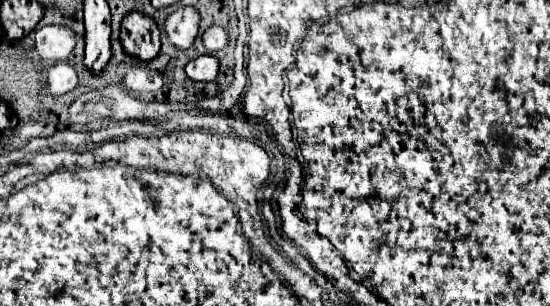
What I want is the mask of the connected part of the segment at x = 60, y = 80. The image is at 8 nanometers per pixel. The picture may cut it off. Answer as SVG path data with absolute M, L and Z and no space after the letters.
M55 63L49 69L49 91L53 97L61 97L77 87L77 73L69 63Z

